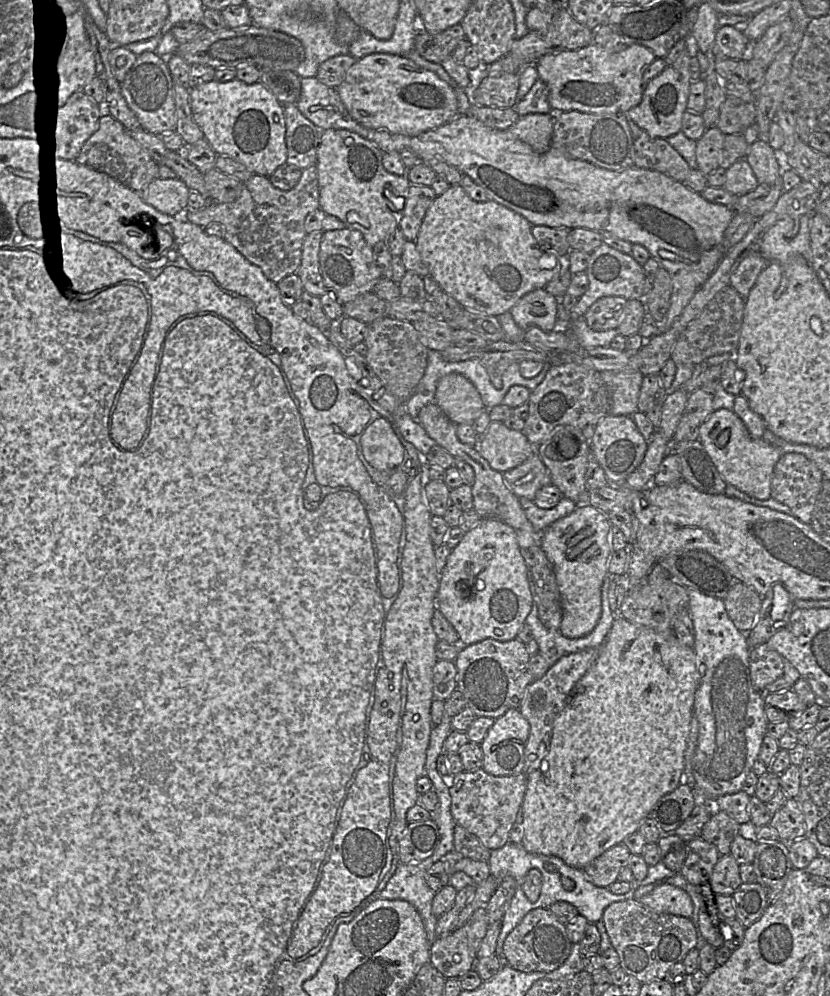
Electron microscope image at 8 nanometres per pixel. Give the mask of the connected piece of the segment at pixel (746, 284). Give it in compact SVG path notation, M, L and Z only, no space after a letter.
M752 248L740 261L738 267L730 277L730 285L747 299L750 290L755 285L758 275L768 265L766 260L757 249Z

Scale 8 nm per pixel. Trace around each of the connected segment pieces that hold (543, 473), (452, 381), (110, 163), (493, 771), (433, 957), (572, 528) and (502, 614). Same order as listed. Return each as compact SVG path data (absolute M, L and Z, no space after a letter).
M534 453L519 466L503 473L516 496L533 501L538 490L551 484L551 476L538 454Z
M458 373L439 380L434 402L454 424L472 425L485 409L476 387Z
M110 114L100 118L98 130L87 140L81 151L80 162L115 178L136 192L143 192L153 180L159 178L159 163Z
M510 708L495 719L480 743L483 752L482 769L493 776L521 773L529 731L529 722L518 708Z
M479 908L465 925L435 939L430 946L430 963L445 978L458 978L474 967L487 929L486 910Z
M588 503L553 522L539 535L539 544L555 574L560 593L562 620L559 632L567 638L588 635L602 614L602 585L608 573L611 523L605 513Z
M482 518L448 556L440 573L437 609L458 633L459 645L470 645L484 639L515 639L532 604L528 567L515 531L502 521Z

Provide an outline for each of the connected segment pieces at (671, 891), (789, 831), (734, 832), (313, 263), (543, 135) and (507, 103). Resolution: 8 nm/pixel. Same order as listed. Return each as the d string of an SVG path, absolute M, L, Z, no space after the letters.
M669 884L658 885L636 901L644 908L656 913L672 914L686 918L691 918L693 914L693 904L690 896L684 890Z
M789 798L783 807L773 814L769 825L777 830L781 841L793 842L806 834L804 815L795 798Z
M713 810L709 821L704 825L702 839L714 844L722 855L731 855L731 844L739 834L740 824L724 811Z
M318 230L307 233L302 246L301 264L296 272L301 279L304 291L318 297L328 291L324 285L319 260L324 232Z
M530 113L520 116L507 131L528 144L534 152L545 153L551 147L553 116L551 113Z
M504 73L499 76L486 75L482 77L480 86L474 92L474 104L495 108L511 108L517 102L516 95L519 87L519 76Z

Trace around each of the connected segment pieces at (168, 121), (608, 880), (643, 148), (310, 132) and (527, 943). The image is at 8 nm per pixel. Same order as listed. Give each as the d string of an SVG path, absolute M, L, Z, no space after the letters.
M156 51L143 52L137 57L121 85L122 93L141 128L155 135L165 135L177 129L174 81L167 66L167 58Z
M619 843L603 852L589 864L587 864L583 869L588 880L592 884L598 887L608 887L610 884L616 881L620 869L628 865L629 856L630 852L627 847L623 843Z
M645 131L632 137L632 166L661 172L683 182L691 168L664 138L652 138Z
M282 104L285 116L286 164L301 170L316 164L322 131L308 120L295 104Z
M548 908L530 910L507 935L503 944L504 964L525 973L551 972L568 958L572 947L565 925Z

